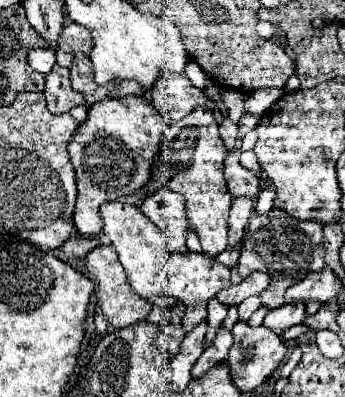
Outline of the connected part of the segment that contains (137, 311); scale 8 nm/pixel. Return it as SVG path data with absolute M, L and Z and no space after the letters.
M100 245L96 247L94 251L90 251L86 255L86 269L90 273L90 277L96 281L96 305L98 305L98 311L108 319L108 323L114 327L114 329L124 329L124 327L130 327L134 323L140 323L148 317L148 313L152 311L152 305L148 301L144 301L142 297L138 297L132 287L128 285L126 281L126 275L124 275L124 269L118 261L118 255L116 255L116 249L112 249L112 245Z

